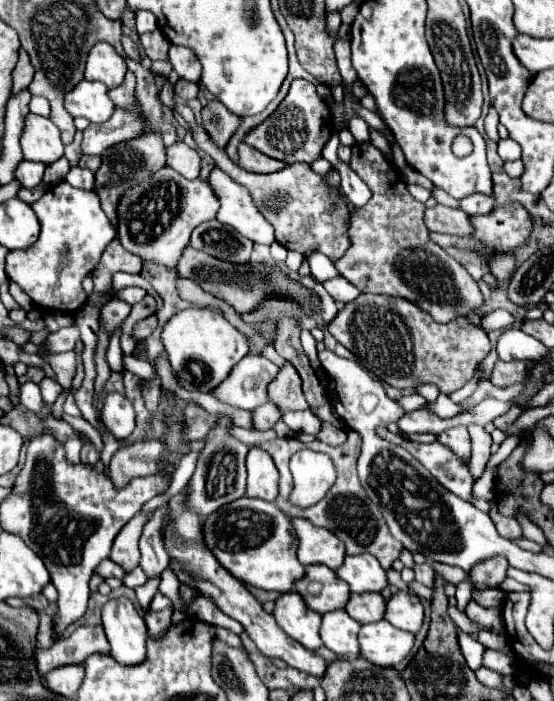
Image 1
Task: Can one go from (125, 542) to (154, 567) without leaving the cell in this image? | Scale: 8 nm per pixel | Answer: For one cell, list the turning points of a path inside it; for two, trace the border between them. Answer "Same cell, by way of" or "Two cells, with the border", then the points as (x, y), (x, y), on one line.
Two cells, with the border (139, 565), (139, 561), (141, 558), (139, 541), (142, 537), (144, 526), (146, 525), (146, 522), (148, 522), (148, 518), (150, 518), (151, 513)

